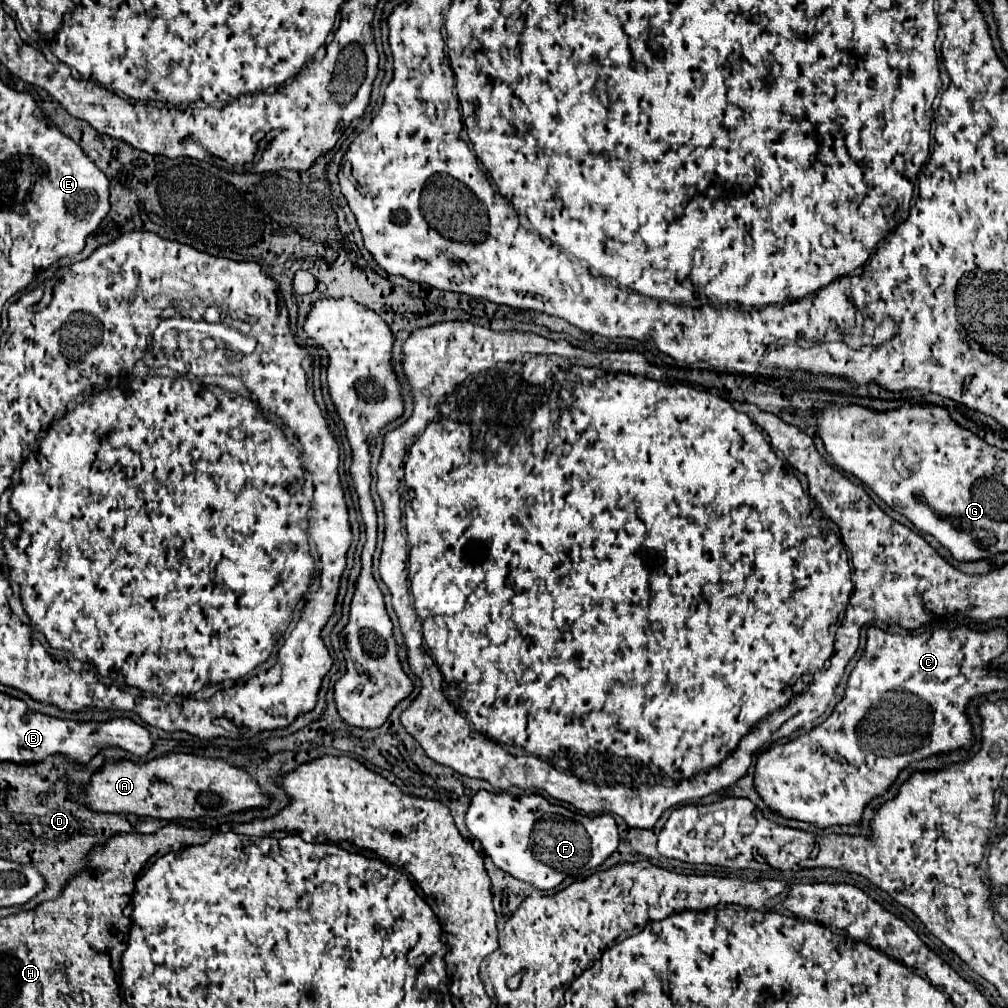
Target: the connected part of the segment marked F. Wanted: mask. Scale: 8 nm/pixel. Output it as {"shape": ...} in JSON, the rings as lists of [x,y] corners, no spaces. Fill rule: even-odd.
{"shape":[[[479,790],[467,812],[467,828],[483,844],[485,854],[507,874],[533,884],[539,890],[559,886],[565,878],[585,878],[609,858],[619,844],[617,824],[613,816],[583,816],[547,802],[541,794],[513,796],[507,792]],[[553,814],[567,818],[565,822],[553,820]]]}

